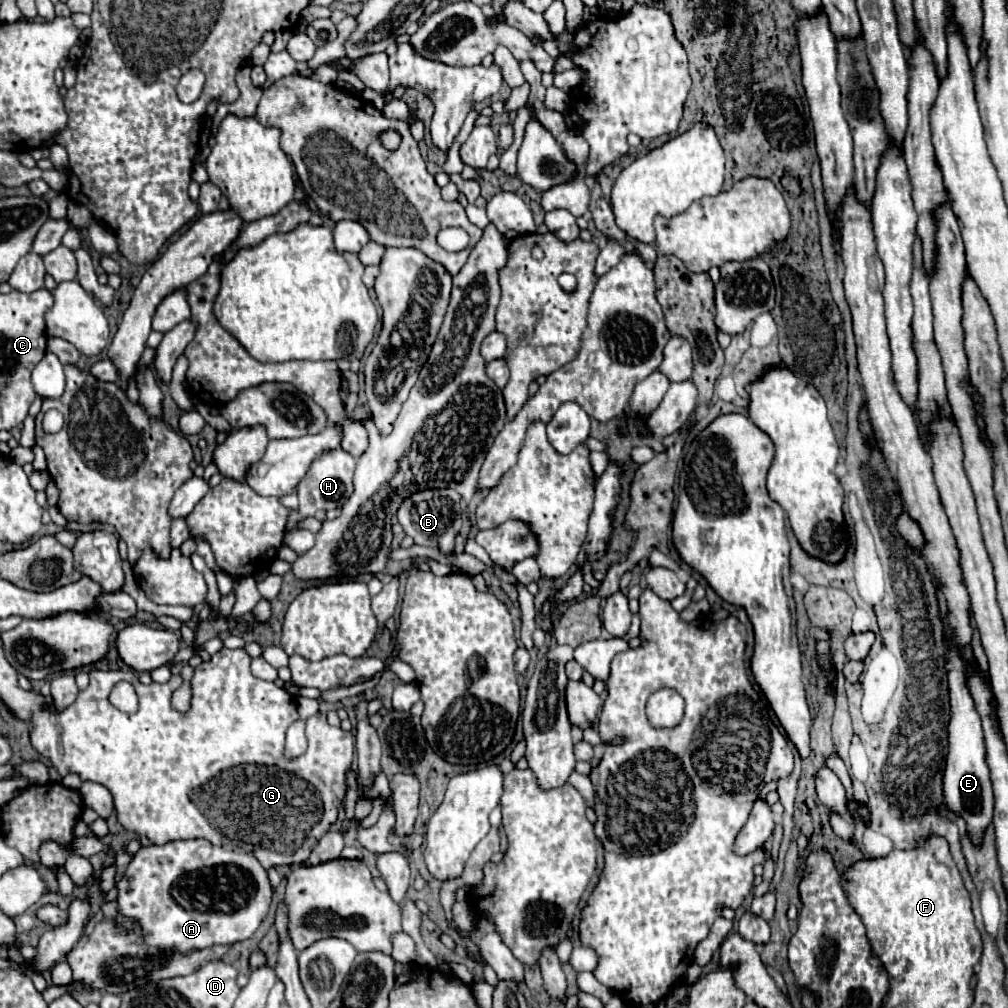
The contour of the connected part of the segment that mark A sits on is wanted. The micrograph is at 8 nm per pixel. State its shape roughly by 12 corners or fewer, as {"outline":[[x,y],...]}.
{"outline":[[141,846],[115,884],[147,946],[251,938],[273,896],[255,856]]}

